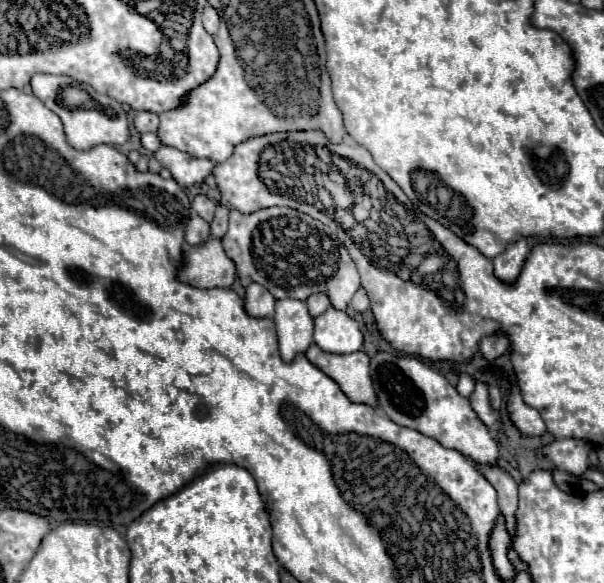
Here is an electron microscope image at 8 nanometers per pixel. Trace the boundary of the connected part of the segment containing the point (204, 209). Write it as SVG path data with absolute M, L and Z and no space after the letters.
M196 195L194 201L192 201L192 209L202 217L206 219L208 223L214 219L214 209L216 209L216 203L210 201L206 195Z

